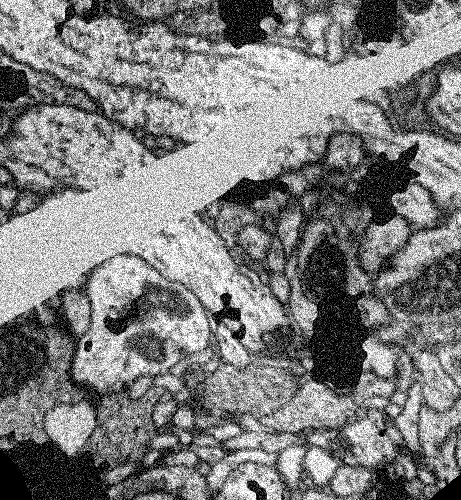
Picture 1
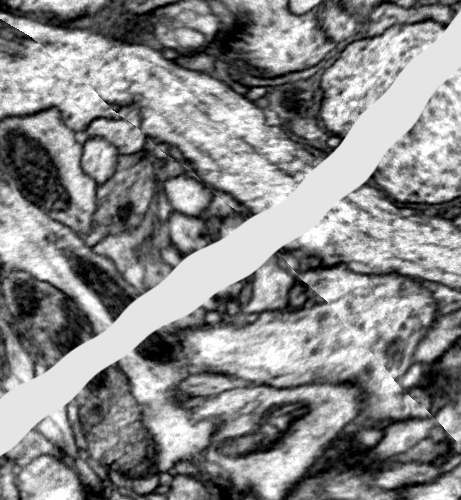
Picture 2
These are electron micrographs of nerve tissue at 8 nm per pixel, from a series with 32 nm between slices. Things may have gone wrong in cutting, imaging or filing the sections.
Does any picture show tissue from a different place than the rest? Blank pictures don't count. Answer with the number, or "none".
none

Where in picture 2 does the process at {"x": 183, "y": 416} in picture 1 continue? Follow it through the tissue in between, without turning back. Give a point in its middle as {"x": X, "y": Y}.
{"x": 152, "y": 483}

